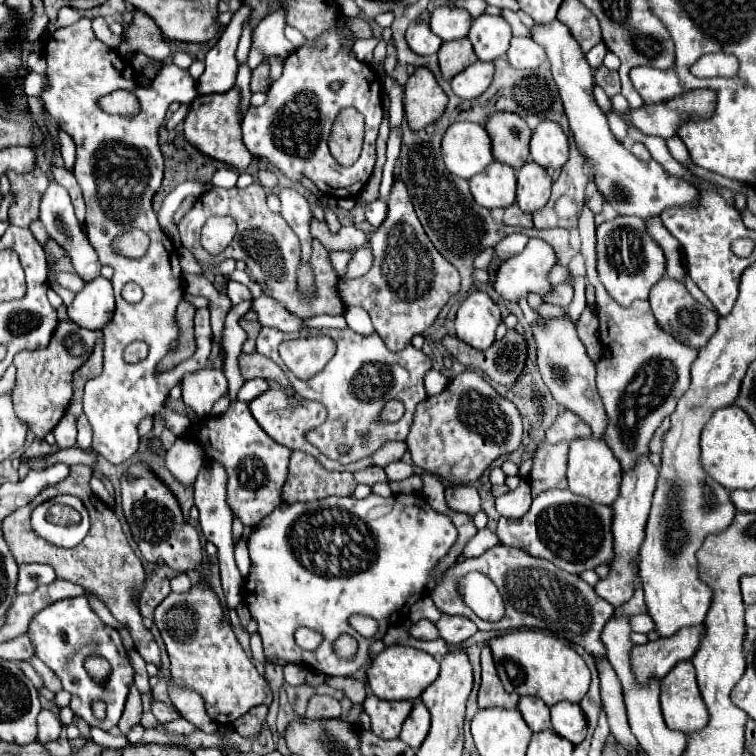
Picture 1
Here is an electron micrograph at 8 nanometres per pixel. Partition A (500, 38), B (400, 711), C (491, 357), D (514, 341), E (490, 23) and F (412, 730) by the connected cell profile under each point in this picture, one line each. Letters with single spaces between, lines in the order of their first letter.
A E
B
C D
F

